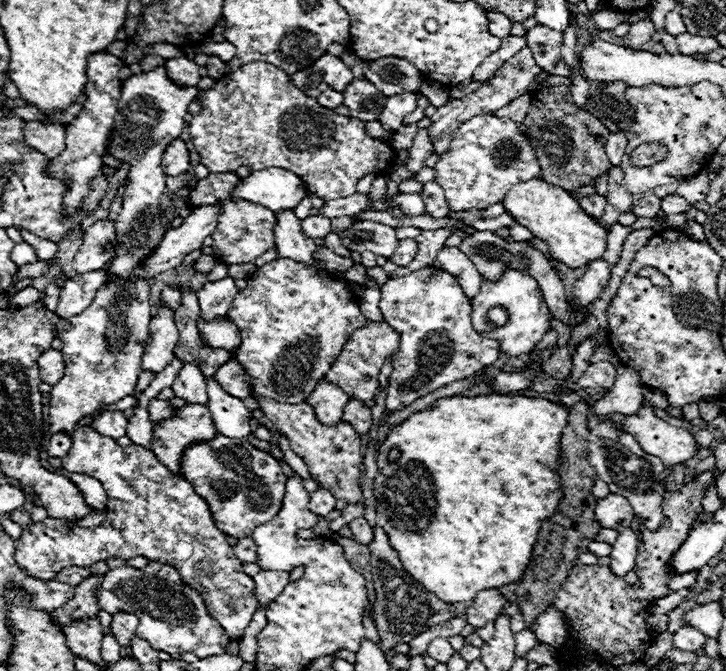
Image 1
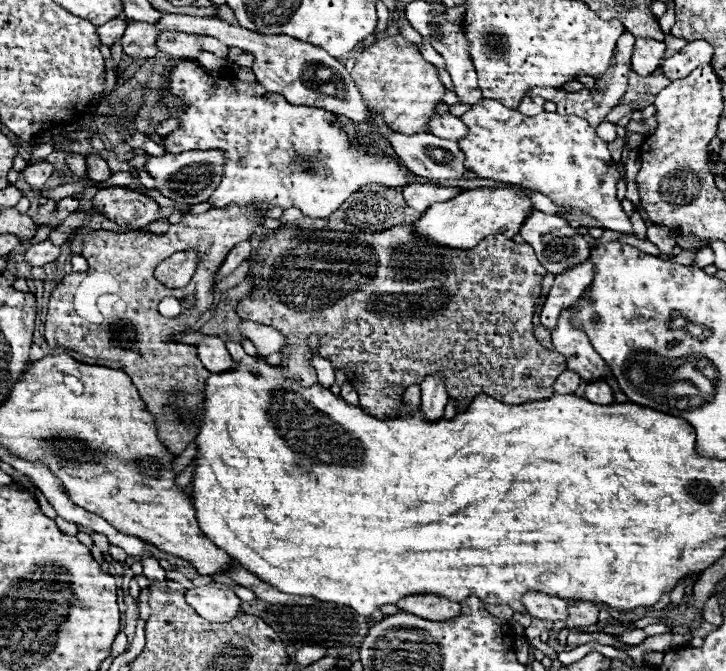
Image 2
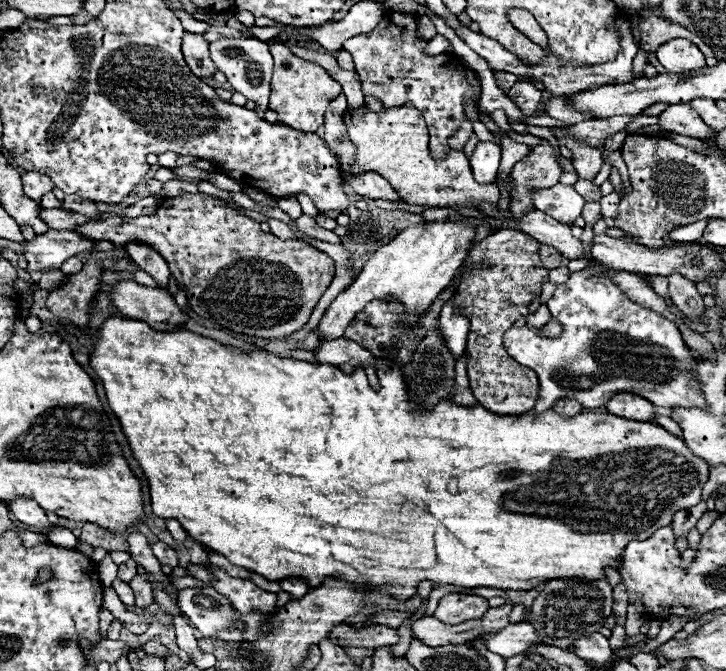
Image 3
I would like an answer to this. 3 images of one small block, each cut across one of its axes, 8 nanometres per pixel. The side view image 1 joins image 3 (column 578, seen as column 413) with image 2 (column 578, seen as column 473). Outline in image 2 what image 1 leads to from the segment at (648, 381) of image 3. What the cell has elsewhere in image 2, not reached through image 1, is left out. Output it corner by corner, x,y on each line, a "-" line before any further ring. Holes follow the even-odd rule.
572,308
560,312
558,324
552,330
552,346
566,356
568,370
576,372
584,382
598,382
612,376
610,366
596,354
586,332
572,324

